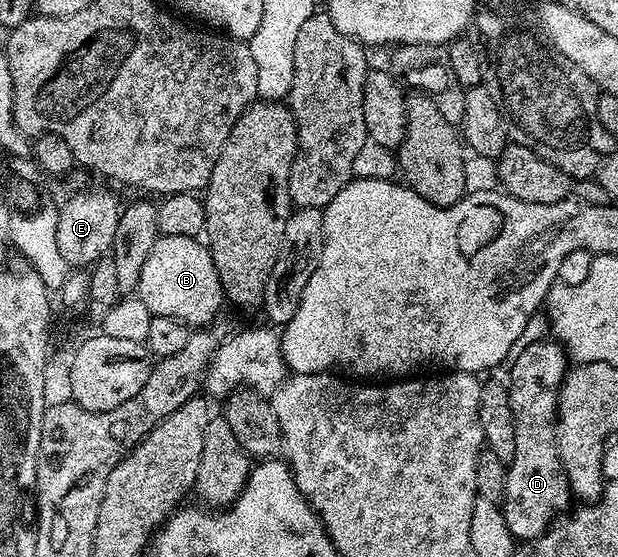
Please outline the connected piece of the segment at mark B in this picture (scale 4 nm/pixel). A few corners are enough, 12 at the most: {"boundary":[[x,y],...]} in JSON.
{"boundary":[[158,236],[135,296],[153,316],[213,323],[226,300],[208,244]]}

